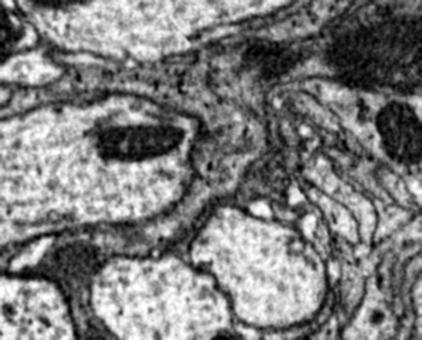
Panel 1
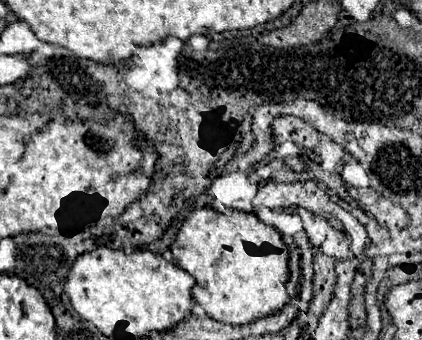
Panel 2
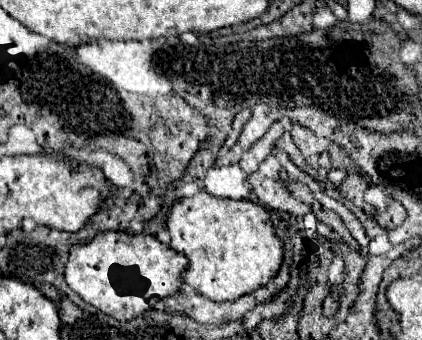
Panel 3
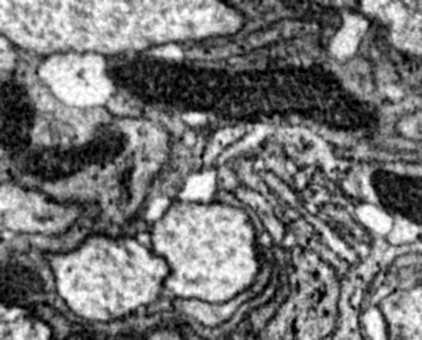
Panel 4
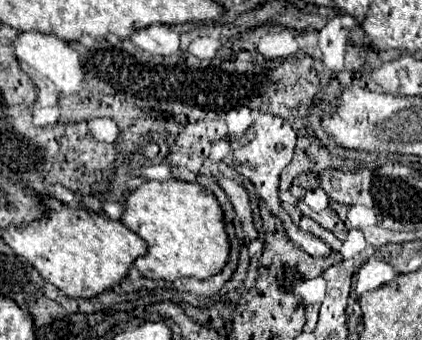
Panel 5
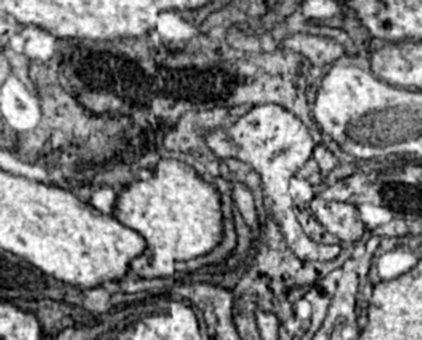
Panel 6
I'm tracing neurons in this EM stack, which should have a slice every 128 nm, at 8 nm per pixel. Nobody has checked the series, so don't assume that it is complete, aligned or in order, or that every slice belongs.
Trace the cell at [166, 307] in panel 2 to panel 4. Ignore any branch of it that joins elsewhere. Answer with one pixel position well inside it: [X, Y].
[106, 279]

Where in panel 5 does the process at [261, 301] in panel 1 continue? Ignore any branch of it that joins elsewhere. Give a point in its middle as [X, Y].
[182, 223]

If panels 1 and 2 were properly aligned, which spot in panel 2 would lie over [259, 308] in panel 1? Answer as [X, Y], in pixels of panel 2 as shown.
[245, 316]

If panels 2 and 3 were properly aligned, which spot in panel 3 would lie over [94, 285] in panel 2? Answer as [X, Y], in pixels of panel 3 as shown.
[102, 279]

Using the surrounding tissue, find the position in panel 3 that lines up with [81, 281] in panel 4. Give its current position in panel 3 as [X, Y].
[84, 265]

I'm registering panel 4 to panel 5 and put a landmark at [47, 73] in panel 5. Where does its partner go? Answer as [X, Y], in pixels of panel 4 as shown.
[55, 88]

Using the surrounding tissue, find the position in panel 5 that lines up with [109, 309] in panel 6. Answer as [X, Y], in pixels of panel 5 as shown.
[94, 304]

